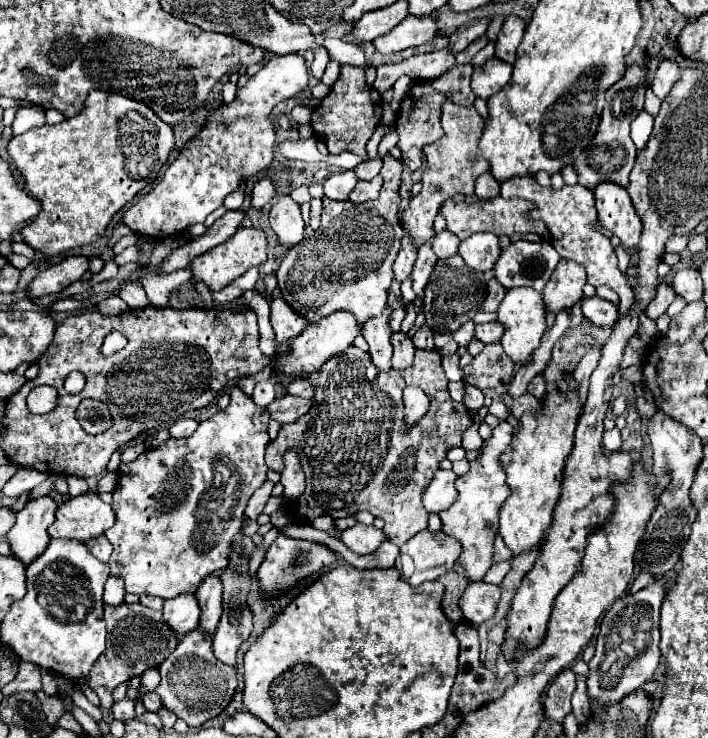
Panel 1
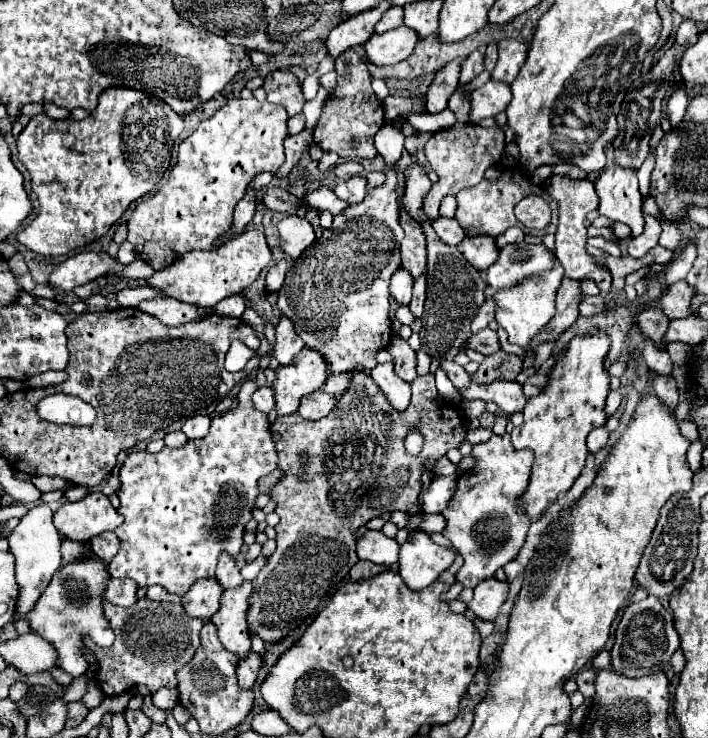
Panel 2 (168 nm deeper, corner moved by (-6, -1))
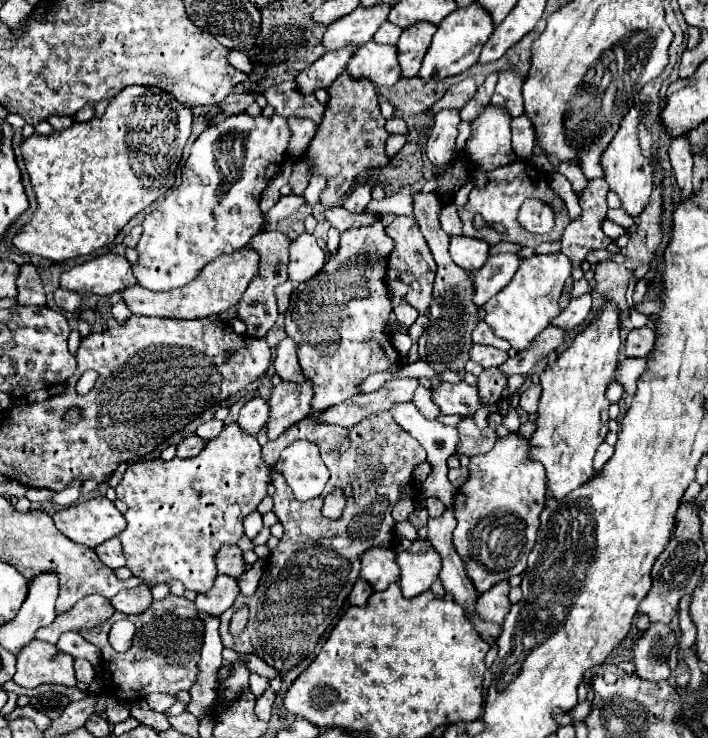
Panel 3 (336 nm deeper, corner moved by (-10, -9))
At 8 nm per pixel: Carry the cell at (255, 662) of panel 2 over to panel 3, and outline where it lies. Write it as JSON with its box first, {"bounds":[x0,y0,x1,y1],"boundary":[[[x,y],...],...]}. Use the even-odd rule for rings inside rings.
{"bounds":[254,688,276,722],"boundary":[[[270,688],[256,700],[256,708],[254,708],[254,710],[256,710],[256,716],[258,716],[260,720],[264,720],[264,722],[270,720],[270,712],[272,712],[274,700],[276,700],[276,692],[270,690]]]}

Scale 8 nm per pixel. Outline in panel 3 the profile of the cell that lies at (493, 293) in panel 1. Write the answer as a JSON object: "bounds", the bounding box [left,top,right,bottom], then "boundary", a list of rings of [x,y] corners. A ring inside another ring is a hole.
{"bounds":[472,320,510,350],"boundary":[[[482,320],[478,322],[476,330],[472,332],[472,338],[474,338],[474,344],[488,344],[488,346],[496,346],[496,348],[500,348],[500,350],[510,350],[508,342],[496,338],[494,332],[492,332],[492,328],[490,328],[488,324],[484,324]]]}

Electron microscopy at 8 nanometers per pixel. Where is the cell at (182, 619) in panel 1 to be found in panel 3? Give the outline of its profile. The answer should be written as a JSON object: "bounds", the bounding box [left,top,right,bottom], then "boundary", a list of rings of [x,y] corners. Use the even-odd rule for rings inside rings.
{"bounds":[196,574,240,616],"boundary":[[[220,574],[214,582],[214,586],[204,592],[204,594],[198,594],[196,598],[196,606],[198,606],[198,612],[202,616],[220,616],[222,612],[226,612],[236,596],[240,594],[240,588],[238,588],[238,580],[232,578],[232,576],[226,576],[226,574]]]}

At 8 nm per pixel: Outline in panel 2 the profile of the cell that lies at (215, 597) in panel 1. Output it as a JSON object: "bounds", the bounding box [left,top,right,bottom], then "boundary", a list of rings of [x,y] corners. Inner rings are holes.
{"bounds":[216,554,244,590],"boundary":[[[222,554],[222,556],[218,558],[216,580],[220,582],[220,586],[222,586],[224,590],[238,588],[238,586],[242,586],[242,582],[244,582],[240,570],[236,568],[236,562],[232,562],[232,558],[230,558],[228,554]]]}

